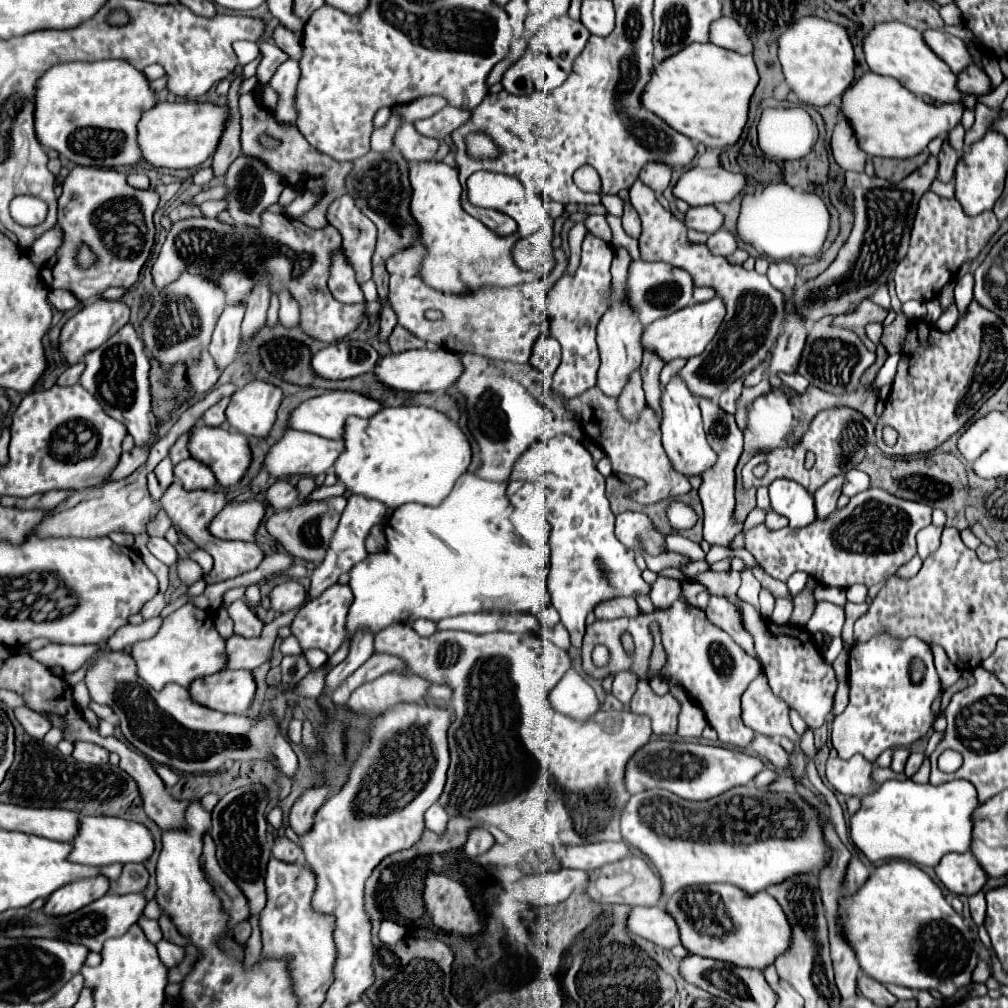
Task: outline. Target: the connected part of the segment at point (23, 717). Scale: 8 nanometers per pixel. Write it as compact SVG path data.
M22 706L22 708L16 708L14 710L18 722L22 724L22 728L30 734L30 736L36 736L36 738L44 738L44 734L52 728L52 724L48 724L48 720L44 716L40 716L38 712L32 712L30 708Z

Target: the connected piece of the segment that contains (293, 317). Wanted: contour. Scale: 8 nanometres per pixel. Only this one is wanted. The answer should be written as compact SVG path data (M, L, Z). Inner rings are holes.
M280 292L280 322L288 328L296 326L300 322L300 306L296 304L296 300L292 300L292 296L288 296L288 292Z

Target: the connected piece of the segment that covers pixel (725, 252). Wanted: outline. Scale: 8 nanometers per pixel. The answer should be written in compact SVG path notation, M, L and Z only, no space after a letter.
M720 228L718 232L714 232L712 236L708 236L706 240L706 246L708 250L714 254L714 256L730 256L738 246L736 246L736 236L730 234L728 230Z

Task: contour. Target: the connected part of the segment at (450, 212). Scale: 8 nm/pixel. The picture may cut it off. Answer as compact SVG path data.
M410 162L410 212L420 228L420 244L426 246L426 260L422 262L422 280L444 294L466 294L470 290L480 288L512 288L524 282L536 280L536 272L522 272L512 260L512 248L516 240L530 234L526 228L518 228L510 236L498 236L490 228L486 228L480 220L468 216L460 206L462 186L458 182L458 170L444 162Z

